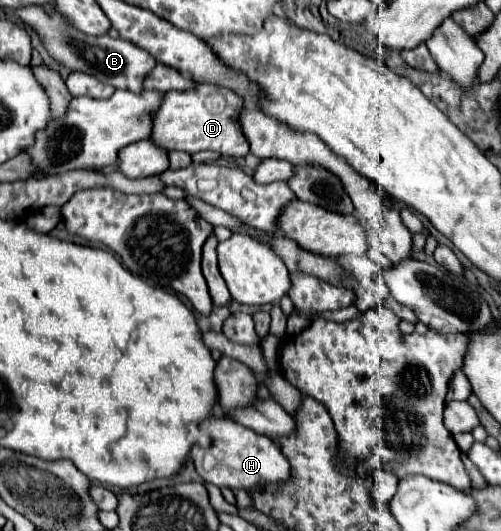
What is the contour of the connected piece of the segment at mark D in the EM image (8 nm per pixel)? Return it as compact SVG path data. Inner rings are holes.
M194 81L190 91L170 91L164 95L162 107L154 117L154 131L150 139L166 151L186 151L192 155L210 149L220 155L244 157L250 151L250 143L240 125L242 109L246 109L246 103L234 95L234 91L212 83ZM212 97L220 97L220 107L208 105L208 99L212 103Z

